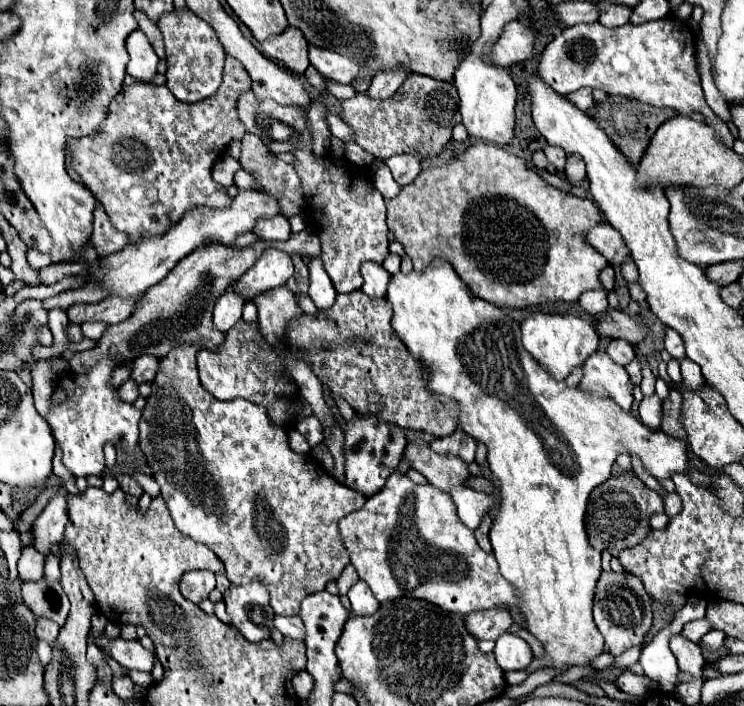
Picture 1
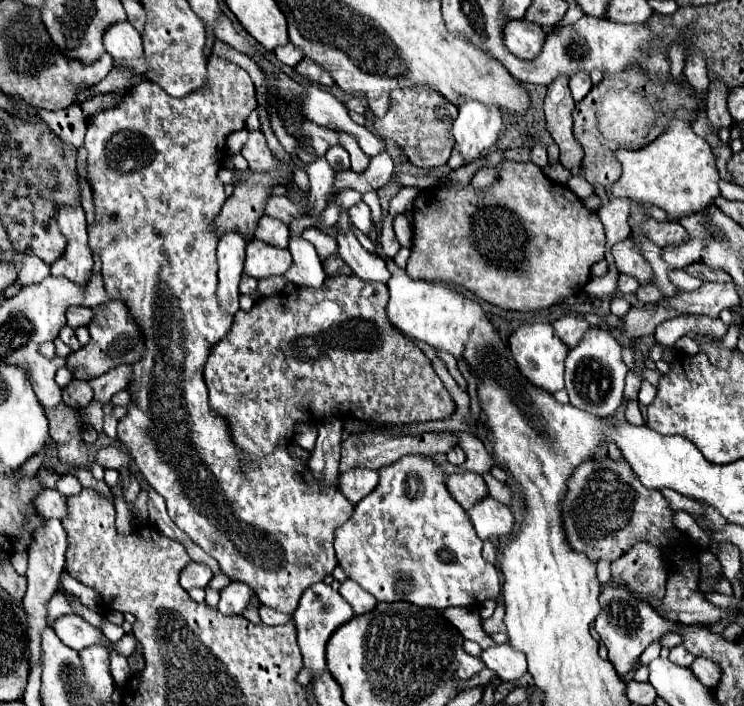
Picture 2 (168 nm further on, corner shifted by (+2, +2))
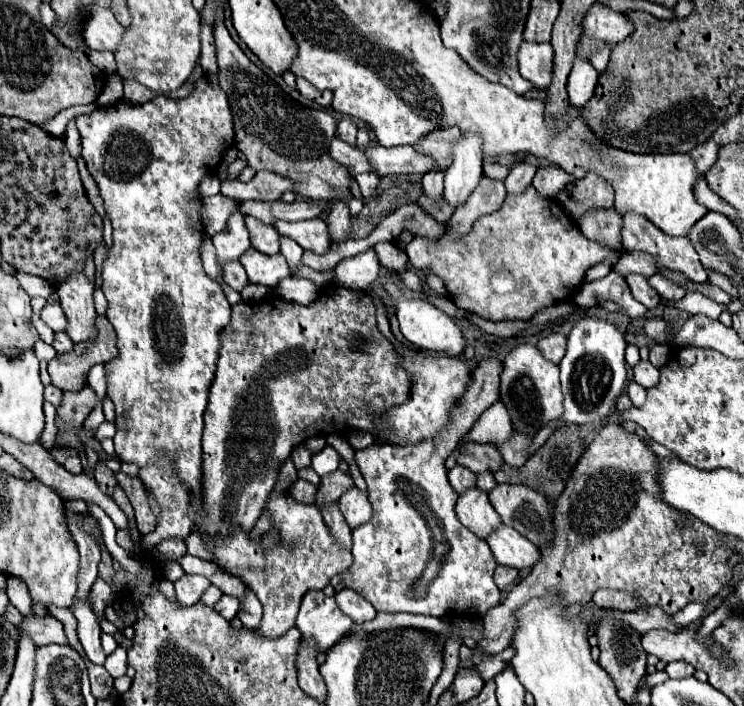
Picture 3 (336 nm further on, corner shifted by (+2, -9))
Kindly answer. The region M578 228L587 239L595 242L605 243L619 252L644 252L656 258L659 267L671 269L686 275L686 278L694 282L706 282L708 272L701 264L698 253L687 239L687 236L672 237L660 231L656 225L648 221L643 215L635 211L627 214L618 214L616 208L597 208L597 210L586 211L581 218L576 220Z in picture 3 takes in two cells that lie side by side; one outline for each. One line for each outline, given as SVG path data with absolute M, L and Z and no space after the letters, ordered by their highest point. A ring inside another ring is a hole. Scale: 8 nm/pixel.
M597 208L586 211L576 220L578 228L587 239L605 243L616 251L622 252L622 216L616 208Z
M635 211L627 212L622 216L621 245L622 252L644 252L653 255L656 258L659 267L671 269L671 271L680 272L686 275L686 278L694 280L694 282L706 282L708 280L708 272L701 264L698 253L694 246L687 239L687 236L672 237L660 231L656 225L648 221L643 215L635 213Z

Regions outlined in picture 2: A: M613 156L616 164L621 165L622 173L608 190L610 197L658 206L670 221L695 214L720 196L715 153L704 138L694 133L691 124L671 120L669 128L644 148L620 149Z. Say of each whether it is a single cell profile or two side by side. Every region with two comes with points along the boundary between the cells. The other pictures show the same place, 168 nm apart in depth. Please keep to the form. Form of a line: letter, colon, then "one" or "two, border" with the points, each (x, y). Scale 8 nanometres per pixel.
A: one

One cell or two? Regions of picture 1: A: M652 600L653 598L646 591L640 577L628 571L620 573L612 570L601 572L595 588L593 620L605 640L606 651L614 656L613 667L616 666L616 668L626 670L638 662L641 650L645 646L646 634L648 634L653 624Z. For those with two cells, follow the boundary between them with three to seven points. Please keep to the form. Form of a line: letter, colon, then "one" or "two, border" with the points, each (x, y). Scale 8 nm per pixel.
A: two, border (644, 643), (630, 646), (614, 657)

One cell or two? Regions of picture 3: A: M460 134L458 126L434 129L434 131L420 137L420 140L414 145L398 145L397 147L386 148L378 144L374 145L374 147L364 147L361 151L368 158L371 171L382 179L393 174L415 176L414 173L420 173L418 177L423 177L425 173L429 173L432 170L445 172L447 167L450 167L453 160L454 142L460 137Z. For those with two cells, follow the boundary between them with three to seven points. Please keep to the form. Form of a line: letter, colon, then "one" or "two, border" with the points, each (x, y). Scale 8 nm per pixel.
A: two, border (413, 145), (415, 149), (425, 154), (432, 161), (433, 169)

